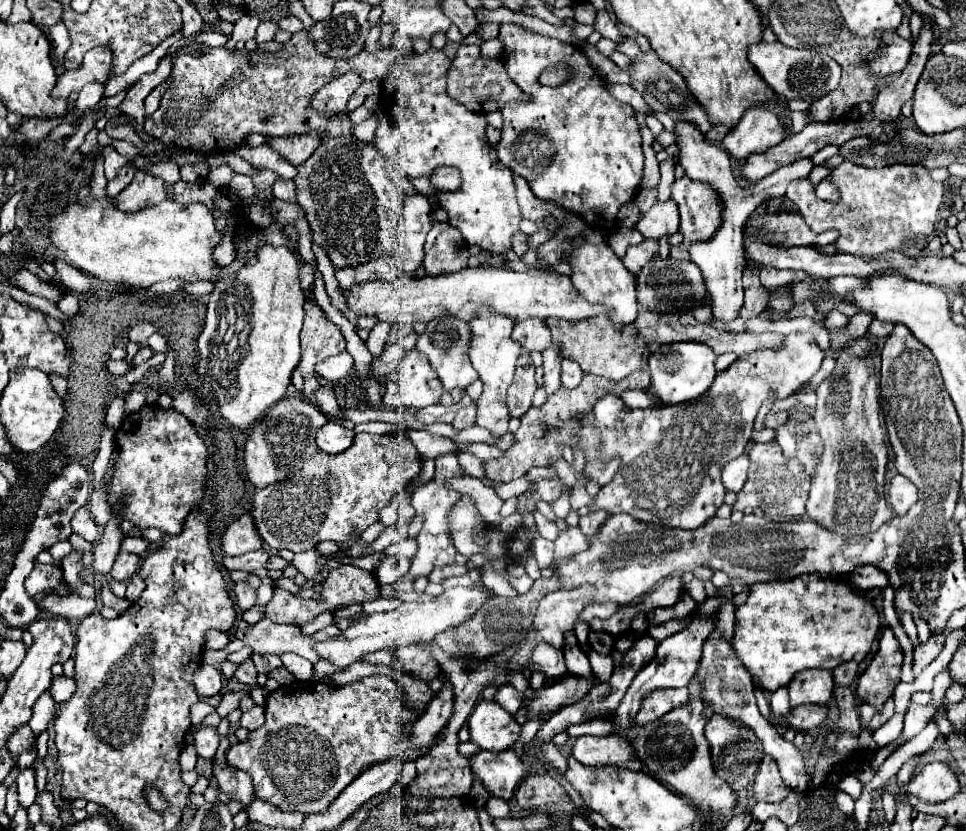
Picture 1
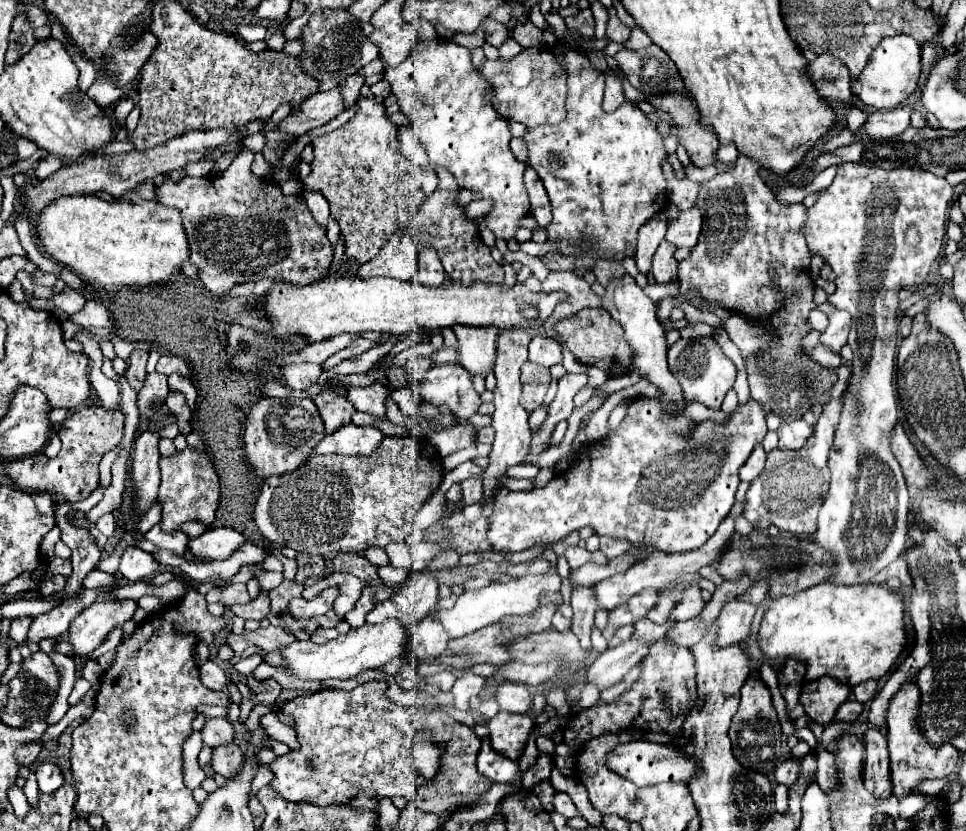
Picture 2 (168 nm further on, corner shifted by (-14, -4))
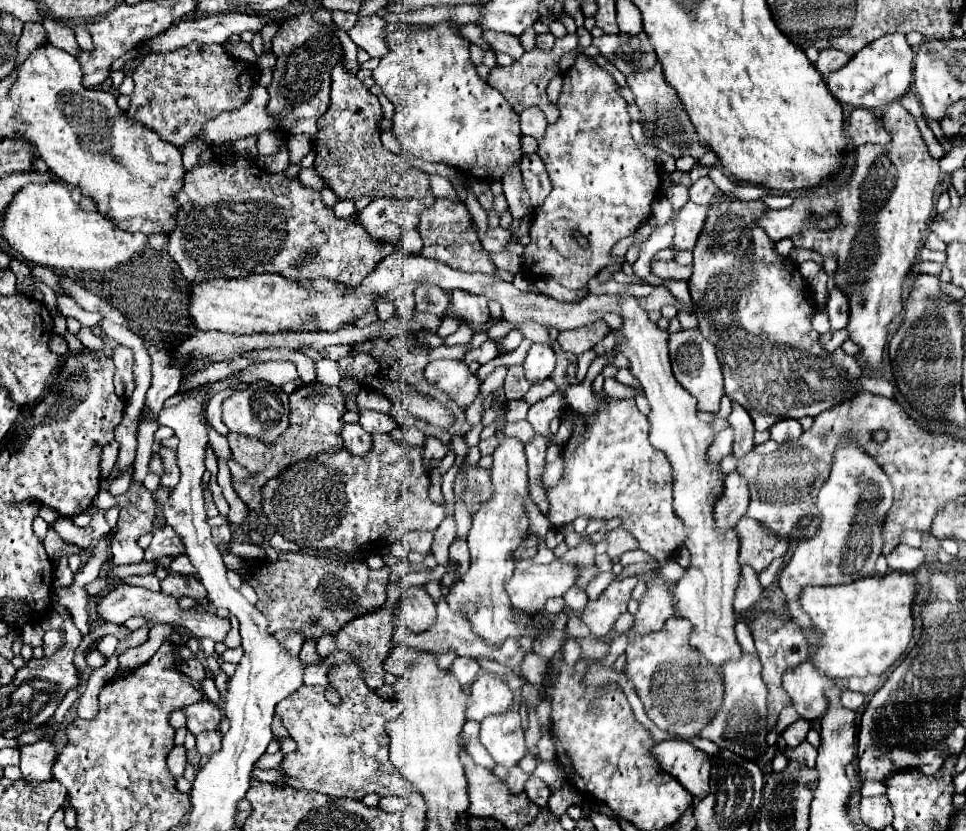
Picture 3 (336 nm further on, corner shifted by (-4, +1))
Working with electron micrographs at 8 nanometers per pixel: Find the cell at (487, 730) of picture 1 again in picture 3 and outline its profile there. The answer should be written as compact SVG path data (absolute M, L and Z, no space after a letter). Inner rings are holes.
M510 710L482 720L480 742L498 766L516 766L526 756L520 714L516 710Z

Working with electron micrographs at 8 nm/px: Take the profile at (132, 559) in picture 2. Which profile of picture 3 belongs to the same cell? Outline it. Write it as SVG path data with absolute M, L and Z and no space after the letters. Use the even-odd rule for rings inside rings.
M132 482L128 492L120 494L120 496L112 496L112 494L98 494L96 496L96 502L98 508L114 508L118 506L120 508L120 518L118 518L118 524L116 524L116 532L112 534L112 540L110 540L110 554L112 554L112 562L116 566L122 566L122 564L138 564L142 562L142 556L144 556L144 550L140 548L138 540L140 536L148 534L154 526L154 516L156 516L156 502L154 502L154 496L148 488L144 488L140 482Z

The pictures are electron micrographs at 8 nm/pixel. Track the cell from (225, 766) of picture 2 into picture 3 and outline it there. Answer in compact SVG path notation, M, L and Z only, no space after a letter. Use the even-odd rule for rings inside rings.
M210 730L210 732L200 732L196 736L196 750L198 754L214 754L218 752L218 748L222 746L222 734L218 730Z

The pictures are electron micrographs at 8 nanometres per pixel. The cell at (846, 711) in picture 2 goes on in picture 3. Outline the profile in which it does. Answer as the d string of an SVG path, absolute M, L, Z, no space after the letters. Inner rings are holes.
M846 690L846 692L842 694L842 704L844 704L846 708L850 708L850 710L858 710L864 702L866 702L866 696L860 694L860 692Z

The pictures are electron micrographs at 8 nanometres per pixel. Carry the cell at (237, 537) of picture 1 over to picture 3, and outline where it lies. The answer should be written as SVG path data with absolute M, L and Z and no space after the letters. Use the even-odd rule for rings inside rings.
M164 526L160 528L158 532L154 532L154 538L152 538L152 544L146 548L146 554L144 554L144 562L150 562L150 560L158 560L162 556L178 556L182 554L184 548L178 540L178 534L172 532L170 526Z

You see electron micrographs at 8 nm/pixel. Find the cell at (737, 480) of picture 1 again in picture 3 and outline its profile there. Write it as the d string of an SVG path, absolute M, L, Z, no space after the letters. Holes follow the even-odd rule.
M732 404L732 414L728 416L728 422L734 430L734 456L742 458L754 448L754 424L750 414L740 406Z

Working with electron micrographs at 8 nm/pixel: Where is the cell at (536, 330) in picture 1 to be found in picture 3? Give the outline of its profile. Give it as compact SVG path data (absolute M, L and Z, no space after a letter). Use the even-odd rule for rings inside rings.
M532 344L524 360L524 372L530 384L540 384L550 378L556 366L556 354L548 344Z

